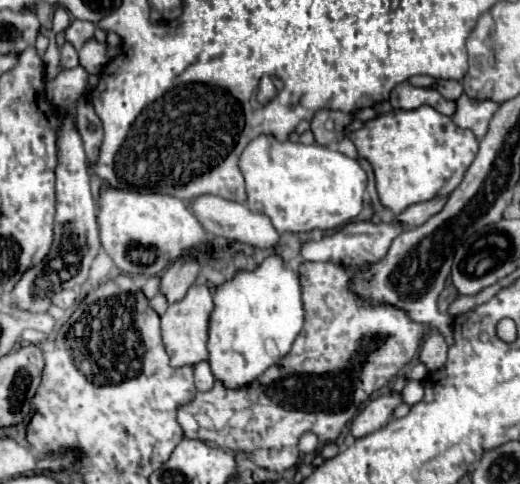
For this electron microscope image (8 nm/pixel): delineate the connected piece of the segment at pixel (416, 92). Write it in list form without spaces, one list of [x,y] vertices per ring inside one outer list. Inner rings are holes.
[[[408,81],[398,83],[390,91],[390,105],[394,109],[416,109],[418,105],[434,105],[444,115],[454,115],[456,111],[456,101],[444,99],[436,89],[424,89],[424,87],[414,87]]]

